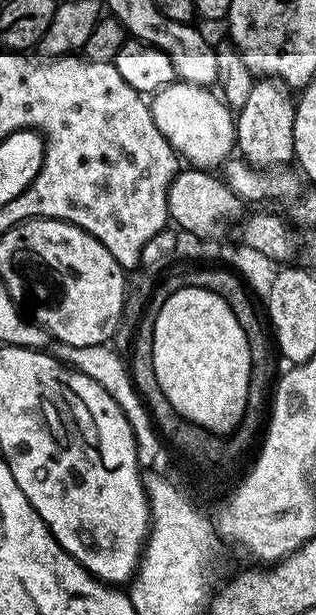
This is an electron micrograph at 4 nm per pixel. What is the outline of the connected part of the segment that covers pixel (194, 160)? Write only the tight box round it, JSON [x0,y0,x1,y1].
[151,79,237,171]

